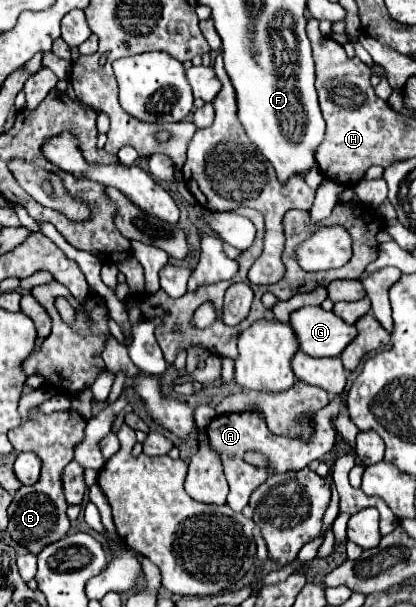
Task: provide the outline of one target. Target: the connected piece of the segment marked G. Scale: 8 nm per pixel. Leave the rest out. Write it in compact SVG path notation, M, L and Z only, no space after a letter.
M304 306L300 310L294 310L290 314L290 326L296 334L298 340L298 348L314 358L320 356L340 356L340 352L356 338L356 328L352 324L346 324L344 320L340 320L338 316L334 316L334 312L326 312L320 306Z

